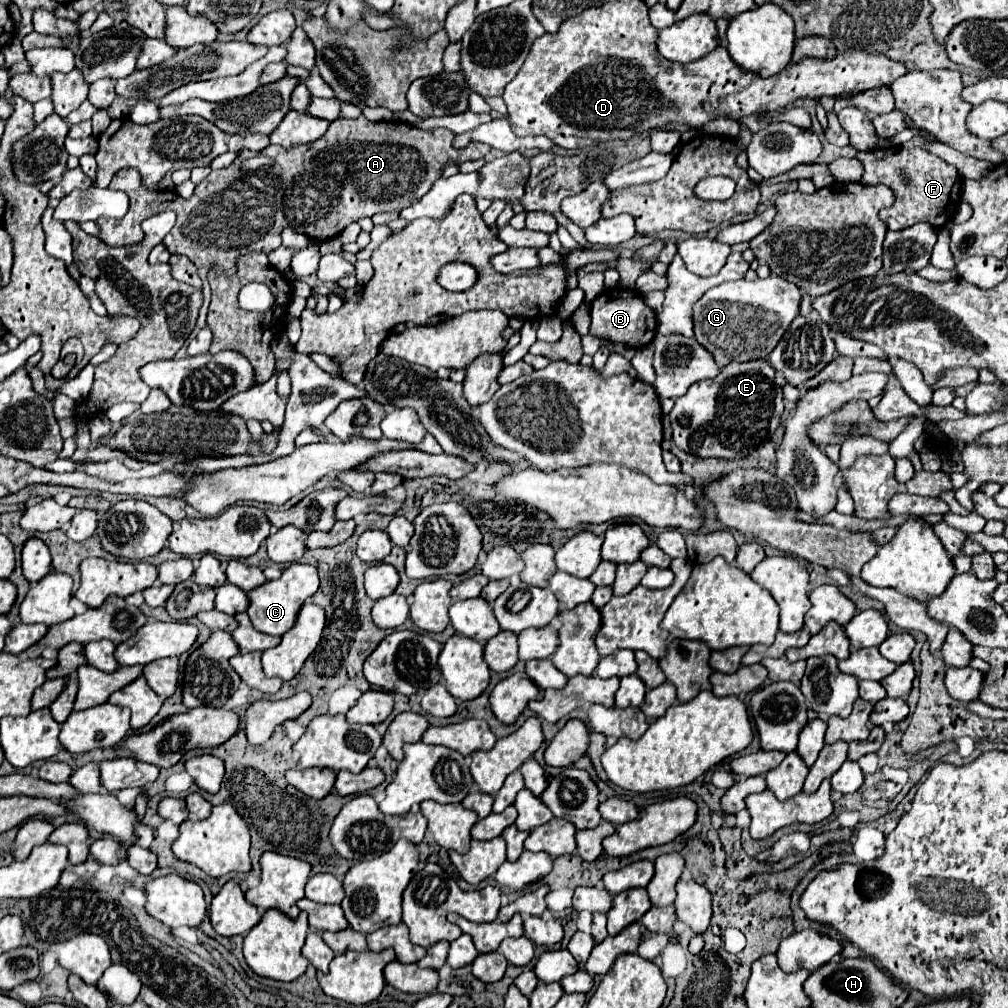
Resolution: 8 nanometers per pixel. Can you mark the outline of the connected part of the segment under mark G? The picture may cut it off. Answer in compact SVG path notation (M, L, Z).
M770 274L766 280L734 280L710 288L692 308L694 338L716 360L720 368L728 362L748 362L756 358L768 358L790 322L798 316L800 288Z

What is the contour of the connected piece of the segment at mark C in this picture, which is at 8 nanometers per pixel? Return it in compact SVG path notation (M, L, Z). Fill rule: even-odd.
M298 562L290 564L290 568L284 570L282 578L266 582L266 584L248 592L248 598L250 598L248 614L250 614L250 620L252 620L254 628L258 632L270 634L270 636L286 634L296 624L296 616L298 616L298 610L302 608L304 600L310 598L316 590L318 590L316 568L310 566L310 564L298 564Z

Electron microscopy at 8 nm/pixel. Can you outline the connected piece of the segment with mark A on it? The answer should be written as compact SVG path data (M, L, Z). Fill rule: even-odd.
M364 116L350 118L350 120L336 120L330 124L328 132L316 140L314 144L304 144L296 148L282 148L270 144L258 154L264 154L274 160L274 166L262 166L258 170L244 172L240 170L240 164L256 156L256 152L244 150L230 166L222 170L212 170L202 182L196 184L194 194L190 198L178 196L174 190L162 190L154 192L142 186L142 178L138 176L136 168L124 168L114 174L110 182L110 190L122 190L130 198L130 208L122 220L110 220L102 218L96 220L100 234L98 238L108 246L130 246L138 244L144 238L144 232L140 224L170 208L176 212L176 224L172 232L168 232L162 240L166 250L170 254L180 254L190 258L198 268L208 266L222 274L234 274L236 272L236 260L244 252L272 252L280 246L280 232L284 228L294 228L296 232L302 232L304 236L324 242L336 238L350 222L356 222L364 216L372 216L376 212L390 212L390 210L402 210L410 204L414 204L424 192L430 190L430 186L442 176L442 170L450 164L462 164L466 160L478 160L484 158L490 152L488 144L474 142L468 148L456 150L452 148L454 134L438 128L432 132L424 132L416 126L402 124L402 122L370 122Z

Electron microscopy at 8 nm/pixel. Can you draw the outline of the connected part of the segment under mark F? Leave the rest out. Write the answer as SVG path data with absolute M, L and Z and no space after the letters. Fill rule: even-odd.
M900 146L900 148L876 148L868 152L858 152L856 158L864 166L862 184L884 184L888 186L896 200L890 208L880 210L880 220L886 222L888 230L904 230L916 222L928 222L936 228L942 228L948 220L954 218L954 212L960 202L960 188L962 180L958 176L958 170L950 164L946 164L936 154L916 148L916 146ZM900 172L906 172L910 182L904 184Z

